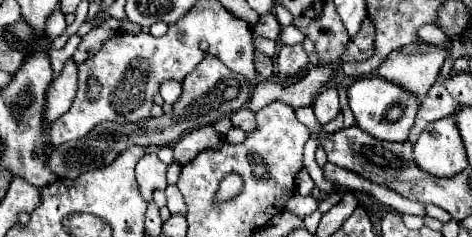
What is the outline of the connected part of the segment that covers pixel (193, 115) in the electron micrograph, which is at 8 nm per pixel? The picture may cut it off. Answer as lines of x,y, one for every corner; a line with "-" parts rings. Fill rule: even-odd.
204,57
204,61
182,81
182,95
176,105
172,105
172,113
164,113
162,117
148,117
142,123
128,123
128,125
118,125
118,123
100,123
96,125
88,137
72,143
64,143
56,147
50,153
50,169
58,177
66,179
76,179
78,175
100,169
104,165
110,165
114,157
124,153
126,149
138,145
138,147
164,147
164,145
174,145
184,133
212,125
220,121
222,117
232,115
234,111
242,109
252,93
254,85
240,77
238,73
232,73
222,61
216,57

